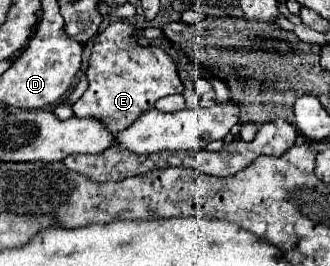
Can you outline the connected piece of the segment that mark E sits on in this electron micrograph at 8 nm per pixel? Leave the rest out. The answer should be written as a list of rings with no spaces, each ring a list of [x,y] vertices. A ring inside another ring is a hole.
[[[114,21],[96,37],[86,69],[90,85],[72,105],[76,117],[100,117],[112,133],[130,127],[142,113],[154,109],[158,99],[182,93],[184,89],[172,57],[160,47],[138,45],[132,37],[132,29],[128,21]]]

